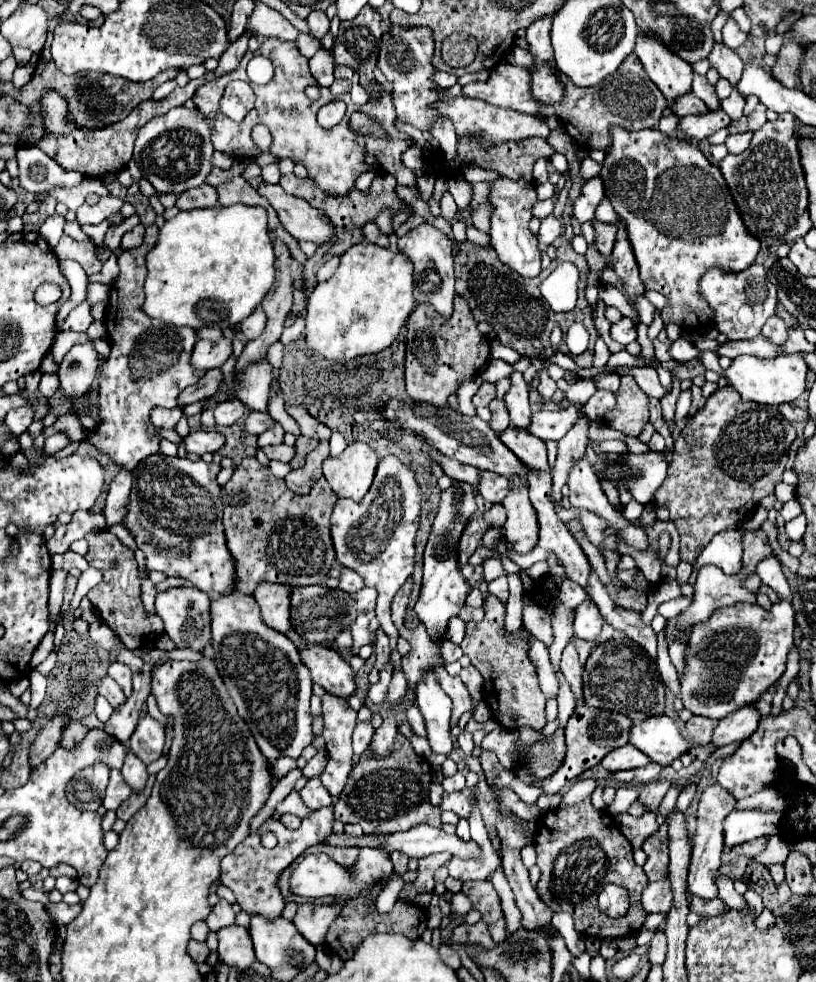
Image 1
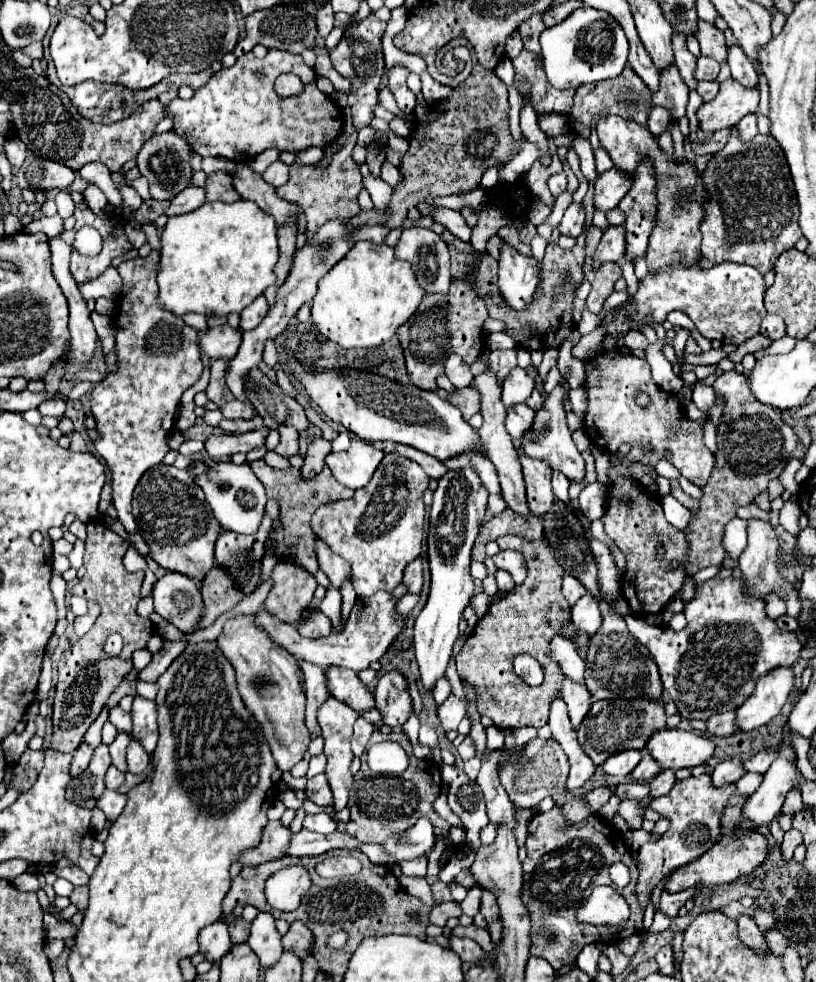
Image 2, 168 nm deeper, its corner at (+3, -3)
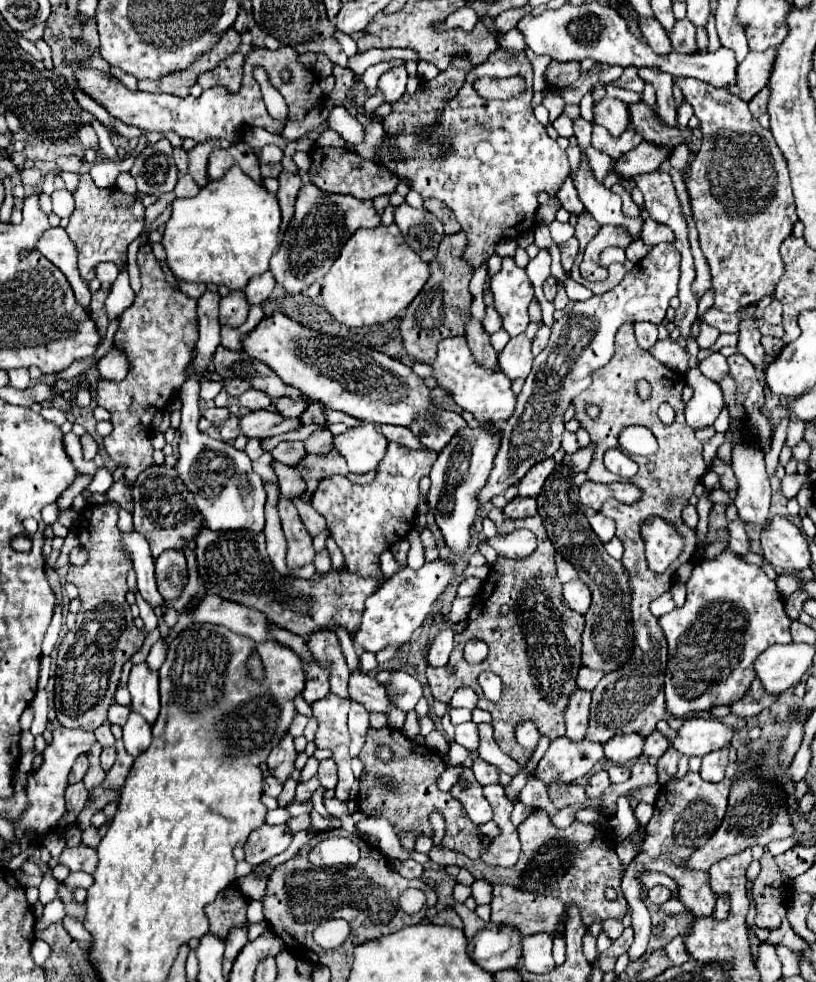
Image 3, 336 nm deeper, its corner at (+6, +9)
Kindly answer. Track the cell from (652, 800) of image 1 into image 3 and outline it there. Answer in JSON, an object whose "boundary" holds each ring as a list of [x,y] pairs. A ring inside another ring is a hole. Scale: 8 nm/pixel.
{"boundary":[[[669,748],[669,750],[659,758],[659,762],[657,762],[659,784],[665,784],[665,782],[669,782],[669,780],[675,776],[675,772],[677,772],[677,760],[679,760],[679,754],[677,754],[673,748]]]}

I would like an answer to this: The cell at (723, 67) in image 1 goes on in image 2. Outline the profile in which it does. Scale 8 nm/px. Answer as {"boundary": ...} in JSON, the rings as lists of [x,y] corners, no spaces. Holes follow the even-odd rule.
{"boundary":[[[700,20],[698,28],[696,28],[696,40],[700,42],[702,56],[710,56],[718,62],[724,62],[724,58],[726,58],[726,54],[724,54],[726,40],[724,40],[724,34],[716,26]]]}

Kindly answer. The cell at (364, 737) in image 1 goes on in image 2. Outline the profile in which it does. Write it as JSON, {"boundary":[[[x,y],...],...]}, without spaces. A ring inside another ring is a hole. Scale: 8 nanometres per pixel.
{"boundary":[[[360,716],[360,718],[356,720],[356,724],[354,724],[354,738],[352,738],[352,752],[354,752],[356,756],[362,756],[362,754],[364,754],[366,744],[368,744],[372,732],[374,732],[374,724],[366,722],[366,720]]]}

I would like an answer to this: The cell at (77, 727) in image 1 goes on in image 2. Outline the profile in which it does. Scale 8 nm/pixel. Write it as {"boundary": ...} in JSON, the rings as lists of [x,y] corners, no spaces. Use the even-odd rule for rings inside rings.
{"boundary":[[[82,742],[82,744],[80,744],[80,750],[74,752],[74,762],[72,762],[72,766],[70,766],[70,776],[82,774],[82,772],[88,768],[90,758],[92,758],[92,748],[90,748],[86,742]]]}

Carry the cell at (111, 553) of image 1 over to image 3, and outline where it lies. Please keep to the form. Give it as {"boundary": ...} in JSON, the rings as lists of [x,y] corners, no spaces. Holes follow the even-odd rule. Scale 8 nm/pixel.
{"boundary":[[[95,504],[87,508],[89,510],[79,514],[77,532],[89,560],[83,566],[69,566],[67,572],[67,582],[79,588],[83,606],[77,614],[77,628],[65,634],[59,646],[55,710],[61,726],[93,732],[105,722],[107,710],[113,704],[121,666],[139,650],[145,640],[145,632],[133,624],[133,616],[125,600],[125,578],[131,570],[131,562],[123,554],[121,532],[117,528],[117,510],[113,504]]]}

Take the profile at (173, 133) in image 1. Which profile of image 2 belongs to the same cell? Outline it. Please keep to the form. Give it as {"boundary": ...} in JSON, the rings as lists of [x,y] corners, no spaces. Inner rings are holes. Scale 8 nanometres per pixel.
{"boundary":[[[166,132],[152,136],[140,150],[138,154],[138,170],[140,174],[150,182],[150,196],[154,200],[172,200],[178,192],[182,192],[192,178],[192,168],[188,164],[192,150],[184,138],[176,138],[176,134]]]}

